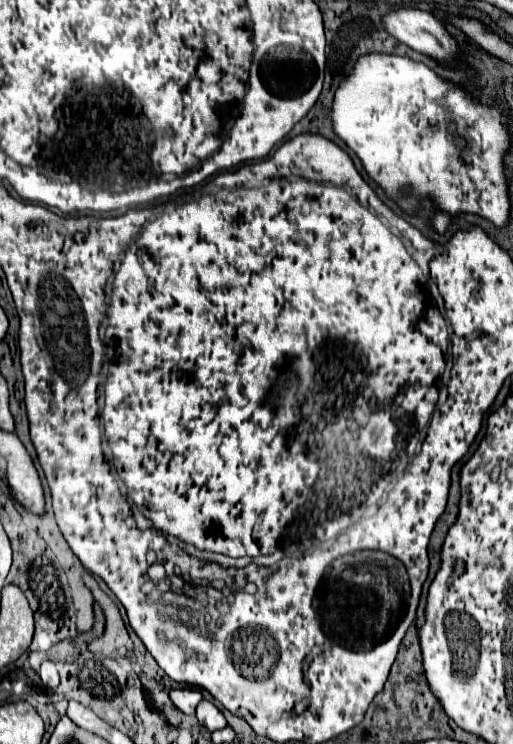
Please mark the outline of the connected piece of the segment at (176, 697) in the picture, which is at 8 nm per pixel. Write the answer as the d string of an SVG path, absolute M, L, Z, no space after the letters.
M182 687L182 689L172 689L170 691L170 699L172 703L186 715L192 715L196 705L202 701L202 693L198 689L190 689L190 687Z

